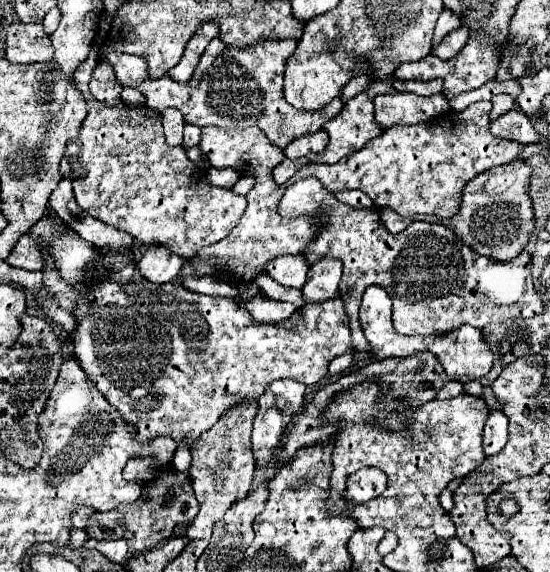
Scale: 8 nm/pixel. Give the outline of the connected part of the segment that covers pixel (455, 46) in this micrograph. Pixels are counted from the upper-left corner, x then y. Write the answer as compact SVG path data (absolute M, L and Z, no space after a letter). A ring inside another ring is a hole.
M460 26L458 30L452 30L446 38L442 38L442 42L432 48L432 52L442 60L450 60L464 48L466 40L468 40L468 30L466 26Z

